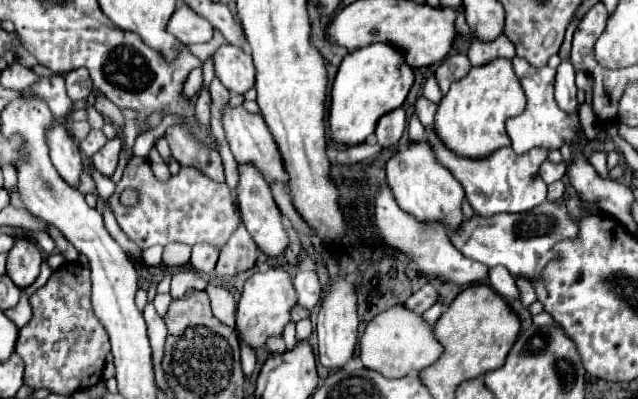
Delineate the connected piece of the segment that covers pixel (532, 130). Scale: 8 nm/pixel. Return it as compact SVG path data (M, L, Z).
M513 58L513 70L519 78L519 84L527 96L527 108L523 110L523 114L507 120L507 134L511 138L511 148L519 154L535 148L535 146L545 146L551 150L561 148L563 140L571 142L573 134L581 130L577 114L575 116L567 116L561 112L561 108L555 104L555 96L553 96L553 86L555 86L555 70L545 66L541 70L531 68L523 58Z

